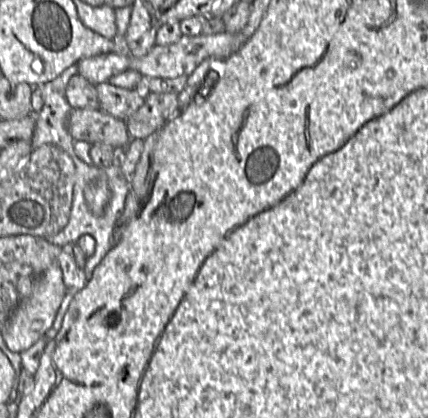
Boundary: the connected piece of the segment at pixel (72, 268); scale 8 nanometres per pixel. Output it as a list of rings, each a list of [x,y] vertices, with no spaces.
[[[74,244],[62,246],[62,251],[58,257],[58,265],[62,269],[63,281],[66,287],[66,294],[57,312],[52,326],[44,336],[51,341],[62,326],[64,316],[74,296],[81,291],[88,283],[85,272],[75,261]]]

